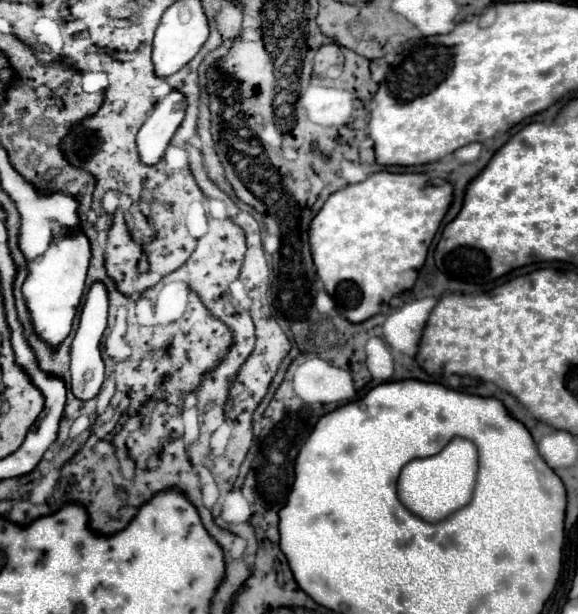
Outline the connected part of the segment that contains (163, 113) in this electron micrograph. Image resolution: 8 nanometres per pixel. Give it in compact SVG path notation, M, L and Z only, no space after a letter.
M170 92L154 110L138 132L138 156L142 164L154 166L162 160L166 146L170 144L176 128L184 120L186 98L180 92Z

